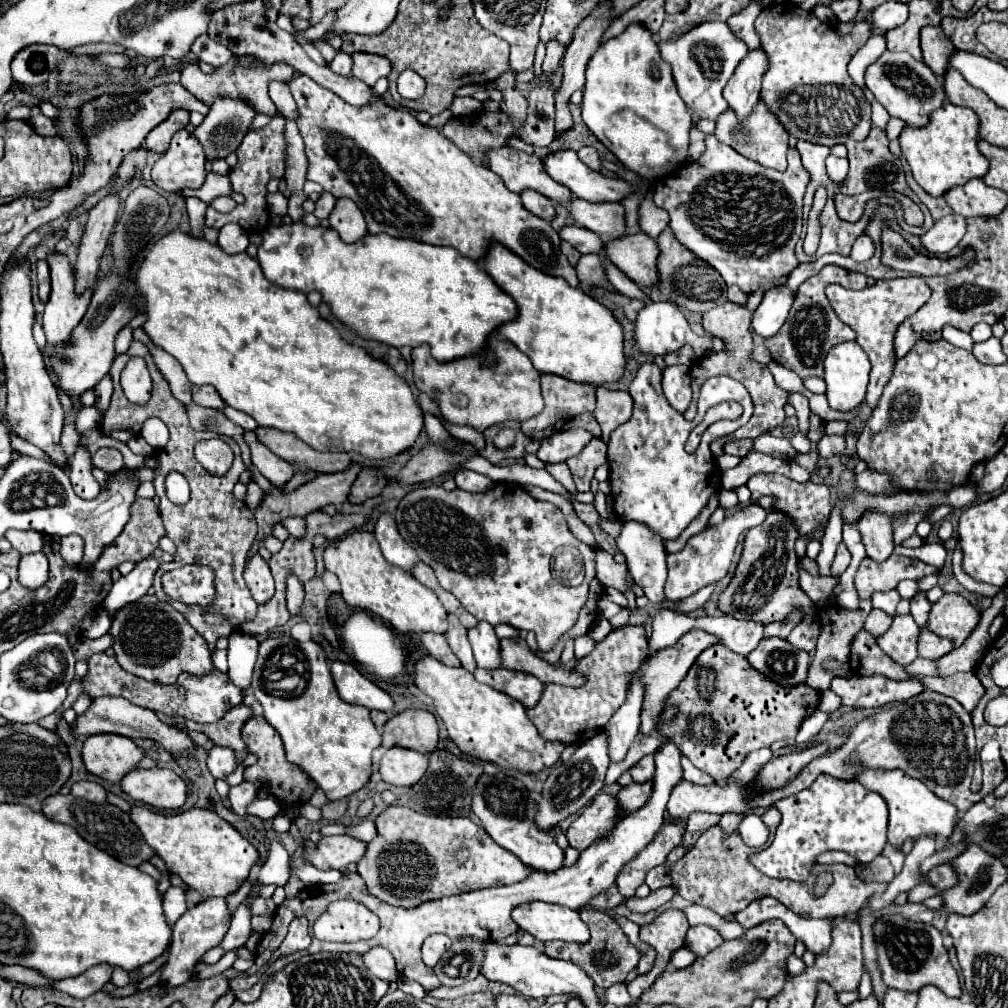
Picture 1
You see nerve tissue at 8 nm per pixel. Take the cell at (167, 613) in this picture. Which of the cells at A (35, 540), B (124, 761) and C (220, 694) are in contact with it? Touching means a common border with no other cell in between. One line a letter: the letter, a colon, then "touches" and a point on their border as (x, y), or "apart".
A: apart
B: apart
C: touches (155, 681)

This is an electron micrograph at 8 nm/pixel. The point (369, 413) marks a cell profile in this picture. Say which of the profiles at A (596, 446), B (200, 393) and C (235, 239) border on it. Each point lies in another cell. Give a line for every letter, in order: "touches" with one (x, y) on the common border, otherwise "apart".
A: apart
B: touches (214, 389)
C: touches (228, 252)

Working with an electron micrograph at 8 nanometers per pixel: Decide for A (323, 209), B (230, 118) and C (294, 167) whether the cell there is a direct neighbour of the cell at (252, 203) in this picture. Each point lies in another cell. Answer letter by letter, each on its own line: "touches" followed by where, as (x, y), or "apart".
A: apart
B: touches (242, 140)
C: touches (286, 148)

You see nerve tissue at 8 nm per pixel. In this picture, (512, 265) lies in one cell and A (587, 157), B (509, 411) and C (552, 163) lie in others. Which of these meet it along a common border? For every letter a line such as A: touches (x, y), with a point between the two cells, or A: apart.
A: apart
B: touches (521, 352)
C: apart

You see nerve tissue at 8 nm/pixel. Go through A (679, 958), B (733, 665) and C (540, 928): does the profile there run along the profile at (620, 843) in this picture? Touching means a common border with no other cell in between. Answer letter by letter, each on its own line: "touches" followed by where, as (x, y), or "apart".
A: apart
B: touches (674, 743)
C: touches (542, 901)

